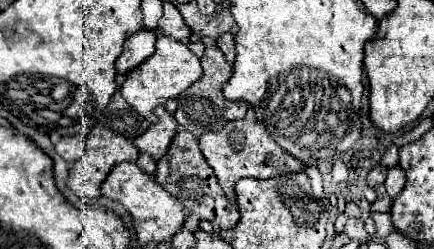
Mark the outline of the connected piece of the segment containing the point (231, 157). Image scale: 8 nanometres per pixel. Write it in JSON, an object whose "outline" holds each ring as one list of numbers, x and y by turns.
{"outline":[[252,108,248,110,248,114,242,120,228,122,220,132,206,132,200,138,200,148,202,148,202,154,208,160,208,164,214,168,222,190,226,192,226,196,232,202,236,200,234,186,240,178,250,176,250,178,258,178,258,180,268,180,268,178,276,178,282,174,306,170,306,166,298,158,290,156,284,148,280,148,274,142,274,138,264,130,262,122,256,120]]}

